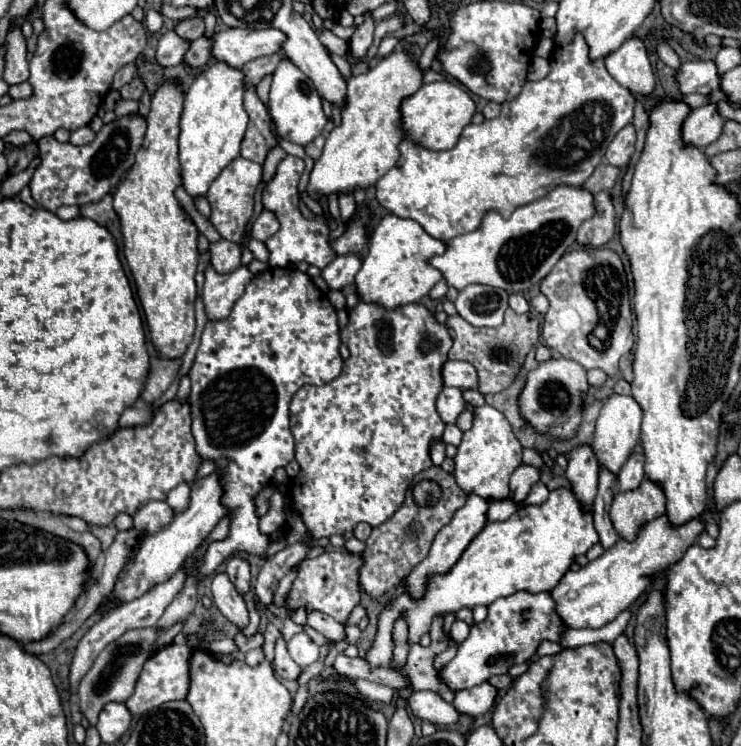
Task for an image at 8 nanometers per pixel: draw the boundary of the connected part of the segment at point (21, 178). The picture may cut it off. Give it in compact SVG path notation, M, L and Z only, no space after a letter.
M35 156L27 170L23 170L23 172L19 172L19 174L11 174L11 176L7 176L7 180L1 184L1 194L7 196L7 198L9 198L9 196L19 196L21 188L29 184L29 180L31 180L35 168L39 166L39 162L41 162L41 158Z

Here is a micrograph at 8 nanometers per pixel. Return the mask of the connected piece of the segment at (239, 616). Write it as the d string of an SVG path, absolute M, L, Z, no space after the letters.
M219 572L219 574L213 576L211 592L213 592L213 602L217 604L221 614L229 622L237 624L239 628L245 628L247 622L249 622L245 602L243 602L241 594L237 592L237 588L233 586L233 582L229 580L229 576L225 572Z

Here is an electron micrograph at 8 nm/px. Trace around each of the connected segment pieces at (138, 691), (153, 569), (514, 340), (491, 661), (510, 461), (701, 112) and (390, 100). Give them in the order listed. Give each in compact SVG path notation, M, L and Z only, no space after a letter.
M169 644L169 646L161 648L161 650L157 650L155 656L147 658L147 662L145 662L145 666L141 670L141 676L137 680L135 692L125 700L125 706L129 708L129 712L133 716L143 716L149 710L161 706L163 702L183 700L187 690L189 690L189 656L191 656L189 646Z
M213 472L205 478L195 480L195 484L191 486L189 508L181 514L175 514L173 522L165 530L141 538L141 548L135 554L135 562L133 558L127 562L125 570L121 572L115 584L113 594L117 598L117 604L143 596L153 584L159 584L169 576L173 576L177 570L181 570L183 562L191 556L191 552L207 538L207 534L215 528L215 524L227 514L227 508L221 502L221 498L223 498L223 486L221 486L219 472Z
M511 308L505 312L505 322L499 328L475 328L461 316L447 320L447 326L455 330L455 342L449 352L449 360L465 360L475 366L479 374L481 394L497 394L513 384L523 368L525 356L539 342L539 322L533 314L515 314Z
M519 590L509 598L495 600L489 606L487 618L481 624L471 626L471 632L467 640L459 646L457 656L439 672L439 676L455 692L479 686L487 682L491 676L507 674L513 664L529 662L543 640L559 642L565 630L567 626L559 618L555 610L555 600L549 592L531 594Z
M481 406L475 410L473 428L463 434L463 442L455 456L455 480L465 494L477 494L485 500L497 500L509 496L509 476L521 464L523 446L515 438L507 418L493 406Z
M711 102L695 108L683 124L683 140L697 148L705 148L721 136L723 124L725 118L719 114L717 104Z
M403 50L385 56L369 72L347 80L347 106L341 112L343 122L327 136L323 154L315 162L307 186L315 200L321 194L329 196L367 188L397 164L399 142L405 136L401 102L423 86L423 74L413 54Z

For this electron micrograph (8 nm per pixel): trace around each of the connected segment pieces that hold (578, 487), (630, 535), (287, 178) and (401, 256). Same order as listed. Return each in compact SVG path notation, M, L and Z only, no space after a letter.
M581 444L571 450L567 478L571 482L573 492L585 508L591 508L595 492L597 492L597 458L591 444Z
M645 478L639 484L639 488L615 494L615 500L609 512L611 522L621 538L633 540L637 530L645 522L665 512L665 504L667 504L667 498L663 488L657 482Z
M287 156L279 162L275 176L267 182L265 190L263 190L263 208L275 212L281 228L279 232L269 238L269 242L265 242L267 250L269 250L269 262L273 268L277 266L287 266L293 262L307 262L313 264L317 268L325 268L333 258L333 250L329 248L327 240L329 240L329 218L327 214L317 214L313 218L305 218L299 210L299 178L301 172L305 170L305 162L297 156Z
M395 214L383 216L371 234L369 252L359 274L355 276L355 288L359 296L363 296L365 302L379 302L389 310L421 300L443 278L437 268L429 266L429 258L445 254L445 246L445 242L429 236L415 220L399 218Z

